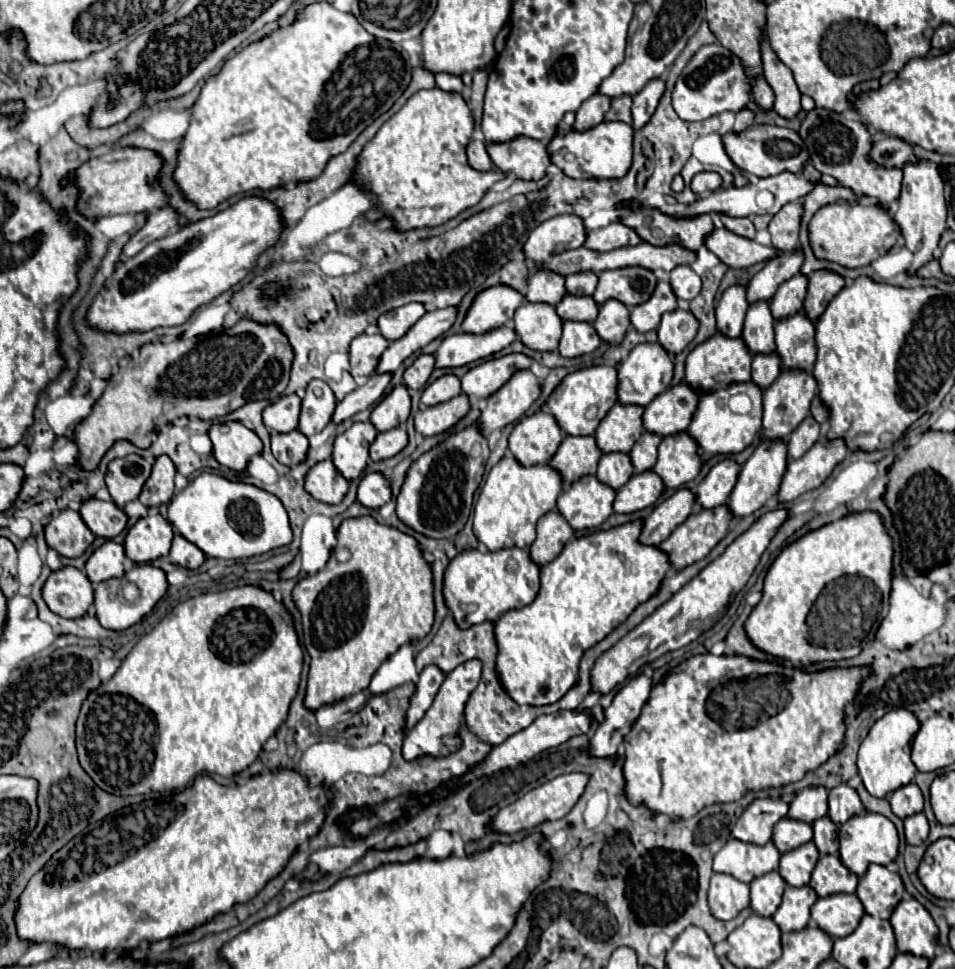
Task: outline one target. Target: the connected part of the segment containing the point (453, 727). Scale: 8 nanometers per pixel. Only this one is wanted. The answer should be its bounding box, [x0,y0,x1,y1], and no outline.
[402,659,482,761]

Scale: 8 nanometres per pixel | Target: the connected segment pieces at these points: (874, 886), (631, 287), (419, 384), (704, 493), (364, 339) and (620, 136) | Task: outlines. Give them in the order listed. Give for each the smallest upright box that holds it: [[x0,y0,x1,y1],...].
[[856,863,904,919],[594,267,656,305],[404,355,434,389],[696,459,740,509],[350,333,390,377],[546,121,634,179]]

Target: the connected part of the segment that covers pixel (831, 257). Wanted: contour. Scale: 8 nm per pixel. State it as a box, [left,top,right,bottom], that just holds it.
[810,199,902,267]

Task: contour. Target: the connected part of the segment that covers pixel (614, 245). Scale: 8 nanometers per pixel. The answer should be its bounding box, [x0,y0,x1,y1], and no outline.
[584,221,642,251]

